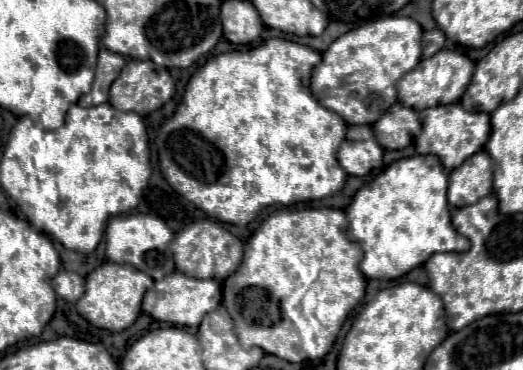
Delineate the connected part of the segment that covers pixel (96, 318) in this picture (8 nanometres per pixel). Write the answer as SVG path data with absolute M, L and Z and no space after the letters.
M104 262L94 272L85 277L84 296L76 302L76 310L82 318L86 318L92 326L120 332L134 324L134 320L140 314L140 304L144 298L144 292L154 286L154 280L140 272L138 268L130 264L116 264L116 262Z

